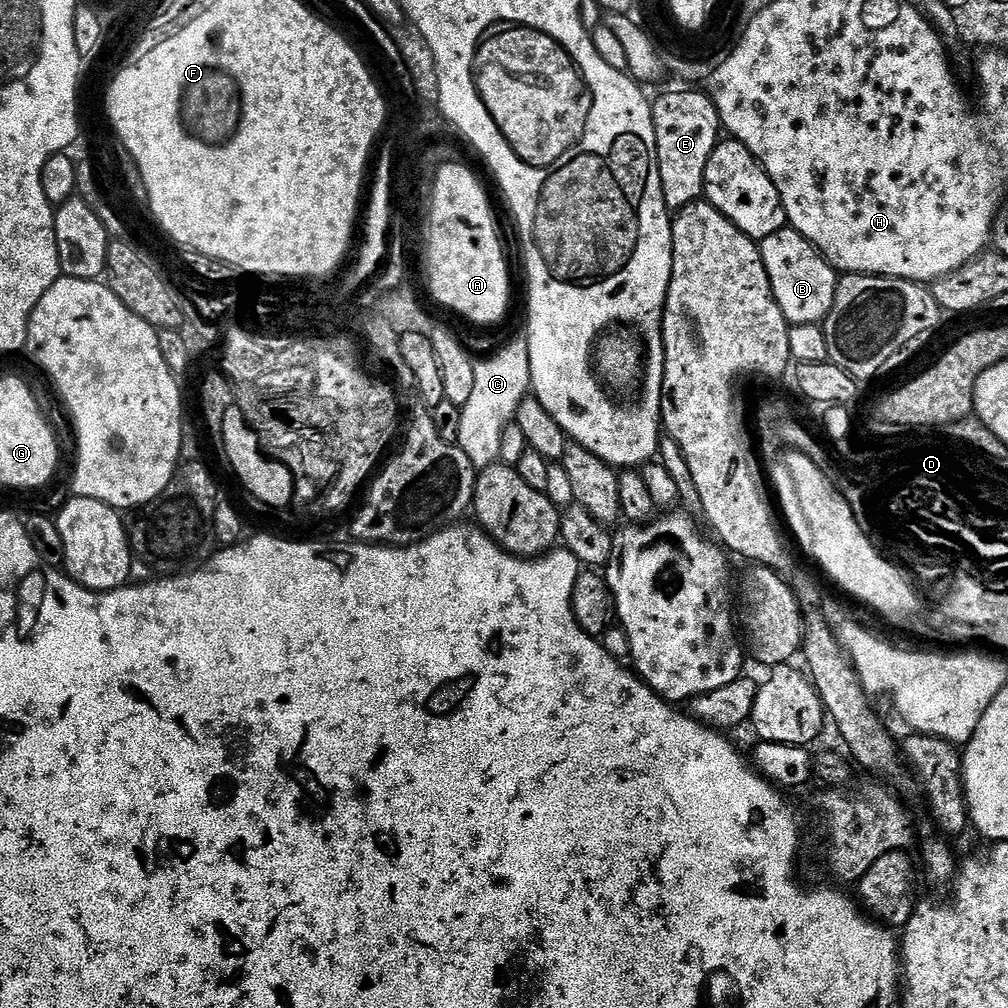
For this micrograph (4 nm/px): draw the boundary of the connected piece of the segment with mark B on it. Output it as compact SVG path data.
M785 226L770 238L759 241L762 262L770 278L770 286L782 314L789 325L817 324L827 318L838 283L838 273L820 252L791 226Z

